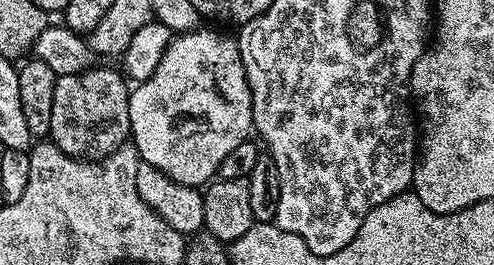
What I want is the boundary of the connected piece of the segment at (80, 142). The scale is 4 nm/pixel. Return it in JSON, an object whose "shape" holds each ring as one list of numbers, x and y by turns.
{"shape":[[95,65,90,78,63,74,58,102,52,102,49,141,70,158,97,160,106,158,130,138,130,91,127,79,110,66]]}

